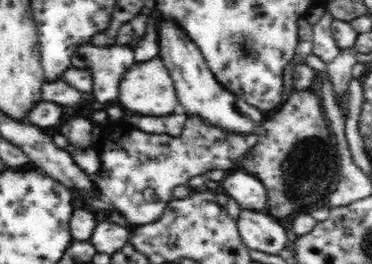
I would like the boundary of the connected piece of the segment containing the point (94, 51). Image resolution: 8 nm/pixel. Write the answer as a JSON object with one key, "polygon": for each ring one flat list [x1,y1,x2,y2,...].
{"polygon":[[133,45,90,46,77,48,71,58,72,67,87,69,93,77,92,93,99,102,117,98,119,83,125,72,136,64]]}

